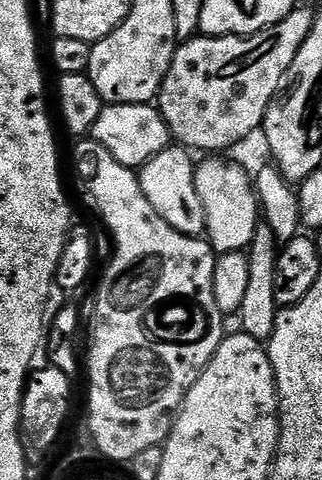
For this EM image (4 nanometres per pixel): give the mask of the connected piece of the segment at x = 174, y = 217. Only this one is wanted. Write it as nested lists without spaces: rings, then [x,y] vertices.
[[[170,145],[145,162],[139,171],[139,182],[155,213],[159,213],[159,217],[163,217],[171,229],[184,235],[201,237],[205,235],[205,214],[203,201],[199,201],[199,193],[195,193],[195,159],[192,157],[186,148]]]

